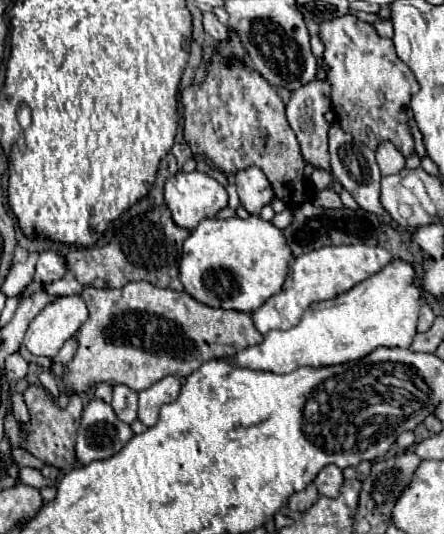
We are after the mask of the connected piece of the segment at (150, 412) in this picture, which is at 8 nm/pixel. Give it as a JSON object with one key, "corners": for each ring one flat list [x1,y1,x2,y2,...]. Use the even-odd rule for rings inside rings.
{"corners":[[163,377,149,389,139,393,139,421,147,427,155,425,159,419,159,407,173,403,179,397,181,383,177,377]]}

